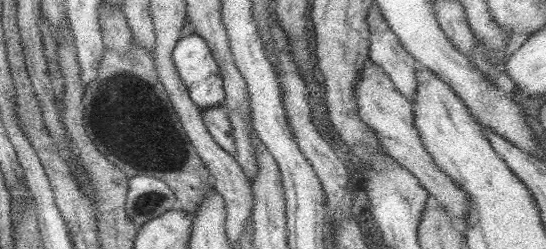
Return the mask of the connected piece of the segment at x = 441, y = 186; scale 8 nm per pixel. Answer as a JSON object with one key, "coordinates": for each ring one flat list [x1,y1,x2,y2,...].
{"coordinates":[[364,64,361,69,360,83,356,85,356,108,360,121,373,133,374,138,378,140,380,148,384,150,387,157,390,157,400,167,412,174,412,177,415,177,424,188,424,191,436,199,436,203,439,204,440,208,444,209,448,216,453,215,463,219,464,223,464,217,468,215,467,195,447,175,444,175,443,171,440,171,440,168,433,162,434,160,430,158,428,152,424,150,424,146,420,142,420,136,418,136,418,132,414,127,414,113,411,103,393,87,388,77,380,70,380,67,374,64]]}

